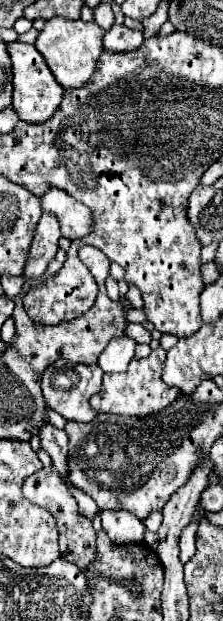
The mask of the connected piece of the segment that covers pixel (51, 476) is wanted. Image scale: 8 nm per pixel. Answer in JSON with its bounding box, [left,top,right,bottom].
[22,467,96,569]

